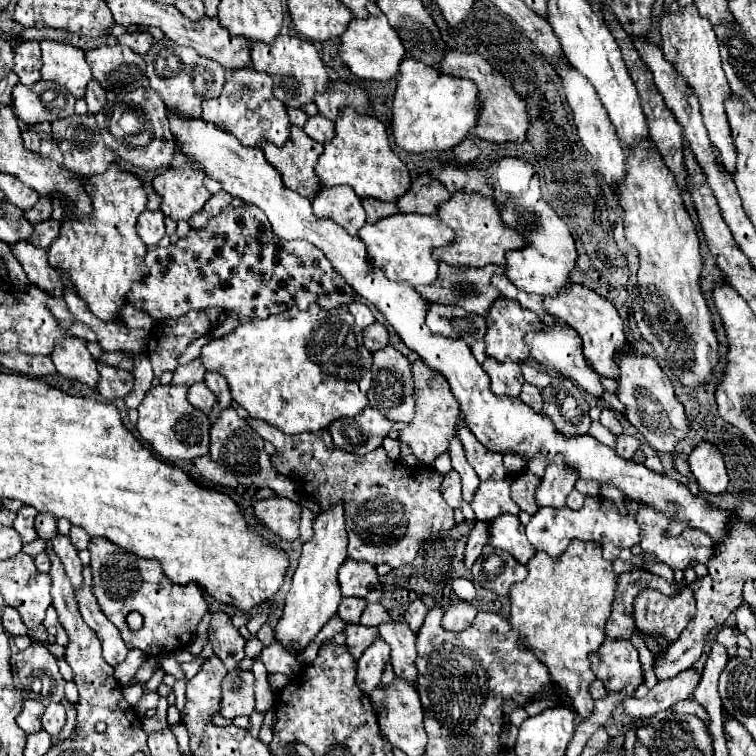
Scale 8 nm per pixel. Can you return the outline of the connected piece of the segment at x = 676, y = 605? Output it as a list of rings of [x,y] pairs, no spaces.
[[[687,586],[679,588],[673,596],[665,596],[655,588],[645,588],[633,602],[635,624],[641,634],[671,644],[693,620],[695,604],[695,594]]]

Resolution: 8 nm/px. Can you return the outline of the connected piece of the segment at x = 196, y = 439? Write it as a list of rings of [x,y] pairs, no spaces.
[[[153,386],[139,404],[137,430],[143,440],[167,462],[193,460],[209,454],[209,420],[207,416],[187,402],[187,386]]]

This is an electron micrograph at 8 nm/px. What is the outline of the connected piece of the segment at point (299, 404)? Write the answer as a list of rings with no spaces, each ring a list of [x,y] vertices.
[[[293,306],[265,320],[251,318],[247,324],[239,324],[225,336],[207,342],[201,348],[199,360],[207,372],[219,372],[227,380],[233,400],[243,406],[251,418],[265,420],[285,434],[315,432],[327,428],[331,420],[355,416],[367,406],[367,390],[373,380],[373,370],[371,352],[363,346],[361,332],[363,330],[355,326],[347,306],[333,310],[323,310],[321,306],[299,310]]]

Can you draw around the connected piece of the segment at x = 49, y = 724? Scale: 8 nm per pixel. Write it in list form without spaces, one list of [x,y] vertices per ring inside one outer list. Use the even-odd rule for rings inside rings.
[[[51,702],[47,708],[45,708],[45,714],[43,714],[43,730],[47,730],[51,736],[57,736],[65,724],[65,708],[63,704],[55,704]]]

